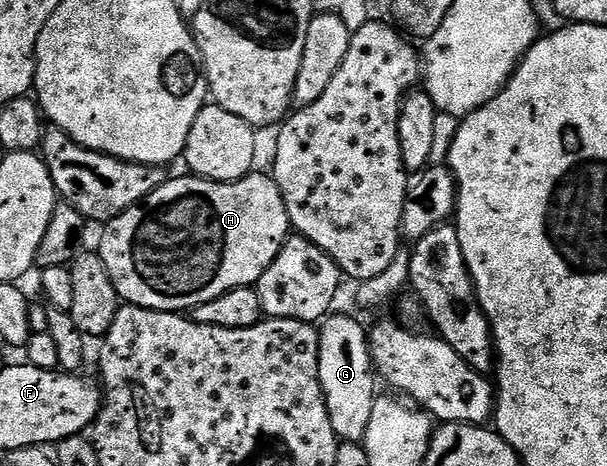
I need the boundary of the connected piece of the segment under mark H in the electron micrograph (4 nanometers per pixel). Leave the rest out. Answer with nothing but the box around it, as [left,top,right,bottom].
[97,173,293,313]

